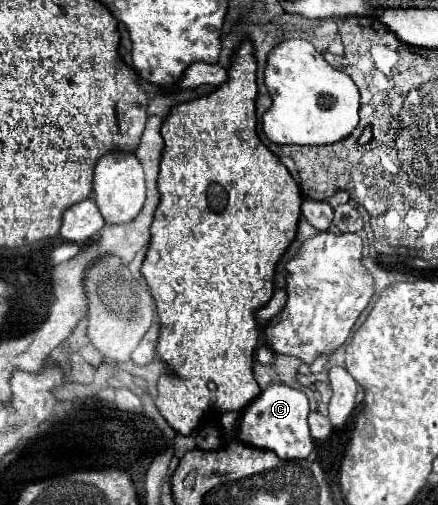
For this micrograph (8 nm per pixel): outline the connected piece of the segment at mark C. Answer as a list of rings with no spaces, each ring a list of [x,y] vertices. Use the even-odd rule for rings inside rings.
[[[271,384],[243,410],[237,438],[255,448],[271,448],[281,460],[303,460],[315,450],[313,438],[309,434],[308,416],[309,402],[301,390],[289,388],[285,384]]]

